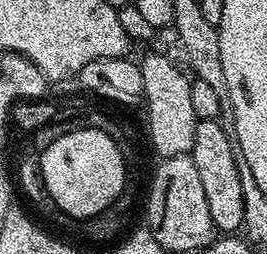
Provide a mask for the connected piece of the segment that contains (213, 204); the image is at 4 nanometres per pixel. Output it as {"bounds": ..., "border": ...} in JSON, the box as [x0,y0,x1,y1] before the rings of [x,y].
{"bounds":[190,120,245,234],"border":[[[201,120],[196,123],[195,133],[193,134],[193,142],[195,143],[190,150],[190,158],[197,166],[197,174],[201,178],[201,187],[205,189],[205,198],[209,202],[209,215],[213,218],[216,229],[223,234],[235,234],[243,228],[243,219],[245,218],[245,194],[241,194],[241,174],[237,174],[237,148],[233,143],[233,136],[230,131],[227,132],[222,128],[222,123],[219,120]]]}

